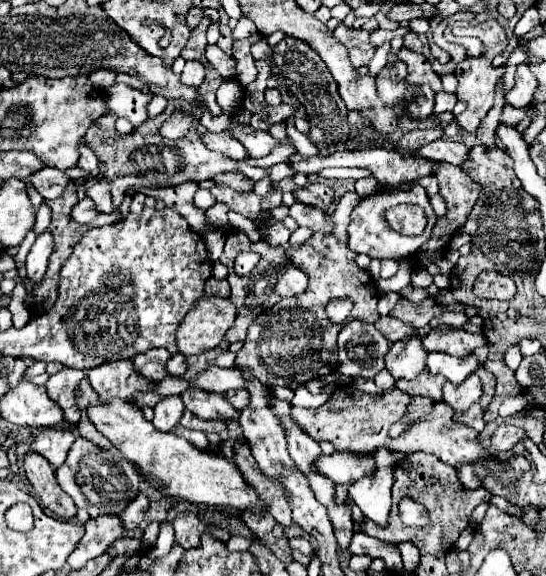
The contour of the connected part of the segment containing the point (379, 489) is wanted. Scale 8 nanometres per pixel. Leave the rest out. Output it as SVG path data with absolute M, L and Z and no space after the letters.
M378 448L374 454L378 454L378 466L382 466L382 470L378 470L378 474L372 474L370 478L362 478L358 482L354 482L348 488L348 496L352 496L352 500L356 502L356 506L362 510L362 514L374 522L376 526L384 526L388 524L388 514L390 514L390 488L392 488L392 474L390 470L386 470L386 466L390 466L390 462L394 462L390 450L386 448Z

